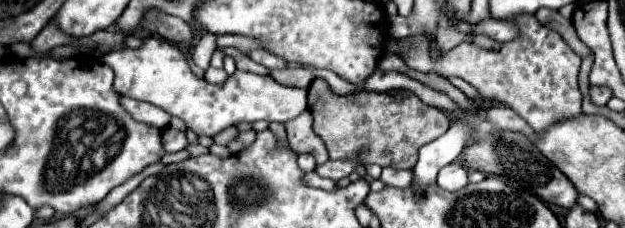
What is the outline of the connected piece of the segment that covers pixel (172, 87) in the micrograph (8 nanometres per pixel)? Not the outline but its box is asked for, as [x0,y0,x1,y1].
[101,37,307,137]

